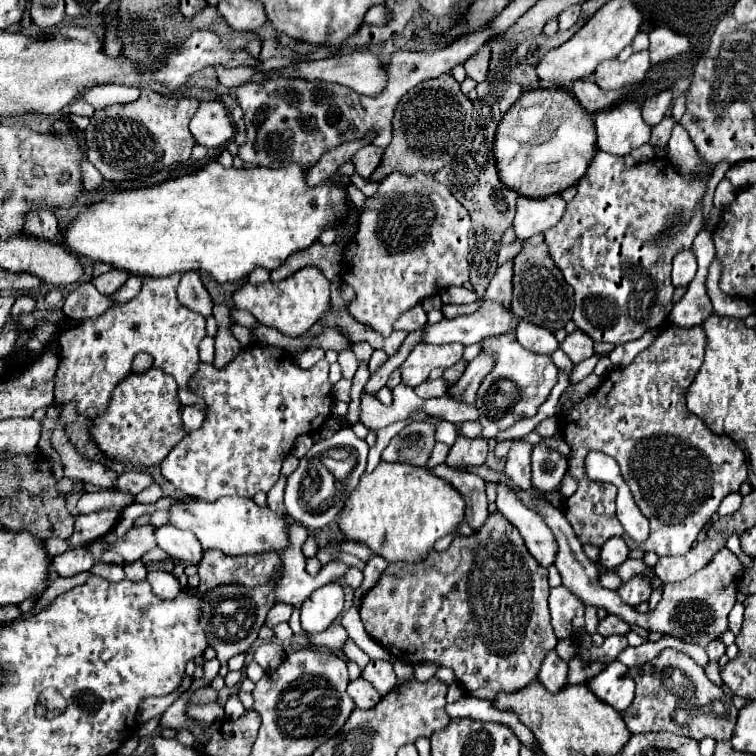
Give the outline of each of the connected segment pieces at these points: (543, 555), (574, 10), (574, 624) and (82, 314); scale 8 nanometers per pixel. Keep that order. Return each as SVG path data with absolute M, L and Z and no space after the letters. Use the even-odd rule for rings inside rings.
M496 483L498 487L498 497L496 497L496 505L498 511L512 523L518 527L520 535L526 541L528 551L534 555L534 559L540 565L554 565L556 559L556 539L552 537L552 531L548 529L548 525L544 525L544 519L522 505L522 501L516 499L514 491L502 483Z
M572 5L572 7L568 7L566 11L562 11L562 13L558 15L558 25L560 25L560 31L570 29L570 27L578 21L578 17L580 17L580 5Z
M562 585L550 589L548 603L558 639L570 639L578 631L584 631L584 603L572 595L570 589L564 589Z
M82 283L68 295L64 303L64 315L72 321L82 321L98 317L110 307L112 301L106 295L98 293L98 289L94 289L92 283Z

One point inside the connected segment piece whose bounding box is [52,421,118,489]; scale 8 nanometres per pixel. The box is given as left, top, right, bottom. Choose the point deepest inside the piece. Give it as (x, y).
(76, 466)

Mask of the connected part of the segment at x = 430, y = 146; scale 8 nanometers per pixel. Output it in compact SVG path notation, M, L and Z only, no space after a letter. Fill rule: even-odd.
M450 75L424 81L410 89L398 103L394 113L392 141L384 149L382 165L372 173L372 181L382 181L392 171L404 171L408 175L424 171L434 175L440 171L456 153L460 133L468 129L472 119L472 101L460 91L460 83Z

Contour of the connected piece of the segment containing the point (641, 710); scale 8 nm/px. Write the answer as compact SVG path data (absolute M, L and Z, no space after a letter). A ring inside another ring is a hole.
M664 649L660 655L656 655L652 661L640 667L630 667L628 677L636 683L636 697L632 705L624 711L624 721L632 733L650 733L650 731L668 731L684 737L692 737L696 741L702 741L704 737L712 737L716 741L730 741L732 729L736 725L738 709L734 707L732 699L724 695L724 691L712 683L704 669L694 663L686 653L676 649Z

